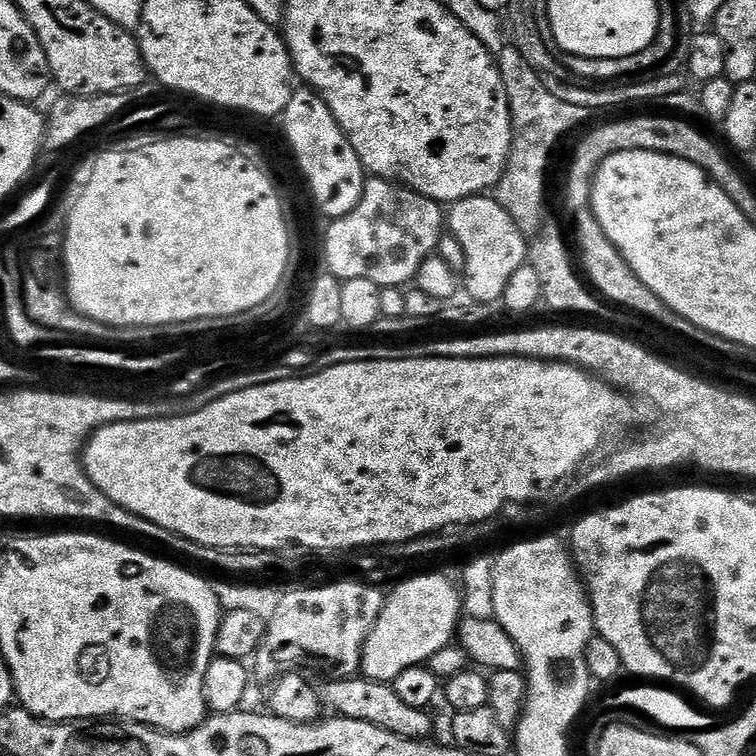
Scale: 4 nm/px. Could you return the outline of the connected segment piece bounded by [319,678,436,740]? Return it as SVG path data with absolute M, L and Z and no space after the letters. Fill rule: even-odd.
M339 678L333 684L319 689L321 701L333 709L333 713L354 718L362 722L374 722L374 726L382 726L382 730L390 730L390 734L398 734L411 740L427 740L433 734L436 724L432 721L432 712L427 708L409 706L402 702L393 690L391 683L367 678Z

